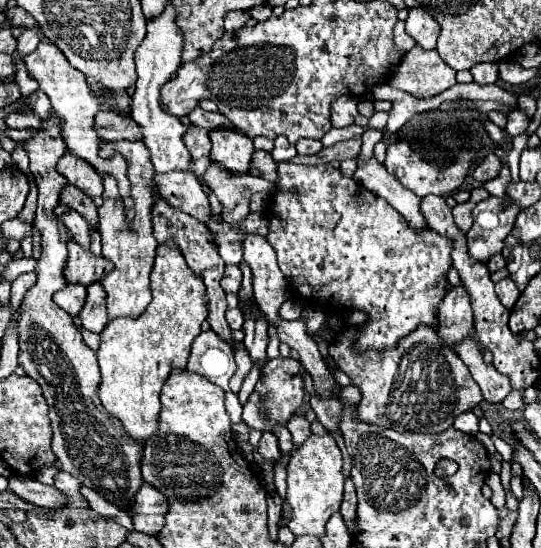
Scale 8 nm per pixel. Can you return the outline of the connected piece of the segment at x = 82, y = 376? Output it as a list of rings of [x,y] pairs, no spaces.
[[[49,115],[49,119],[43,121],[43,129],[39,129],[31,139],[25,141],[25,149],[29,155],[29,169],[37,181],[39,187],[39,201],[37,201],[37,213],[33,219],[33,227],[41,233],[41,257],[37,261],[35,273],[37,273],[37,283],[25,293],[21,301],[21,313],[19,313],[19,365],[25,369],[29,377],[33,377],[41,387],[43,387],[43,397],[47,399],[49,405],[49,419],[51,419],[51,429],[53,429],[53,441],[51,449],[55,457],[61,463],[61,469],[77,477],[83,485],[95,489],[101,493],[105,499],[111,503],[119,505],[119,509],[125,509],[129,505],[129,499],[137,493],[137,487],[143,485],[141,479],[141,445],[133,443],[133,439],[125,439],[125,433],[121,433],[121,423],[113,419],[107,411],[103,411],[101,401],[97,399],[97,383],[101,381],[99,375],[99,365],[95,351],[89,349],[77,331],[73,319],[57,305],[53,303],[53,293],[63,289],[67,285],[63,269],[67,263],[67,241],[69,241],[69,231],[65,223],[55,215],[55,207],[59,205],[61,189],[65,185],[65,179],[57,173],[55,165],[57,161],[65,155],[65,143],[61,139],[61,133],[57,131],[57,115]]]

